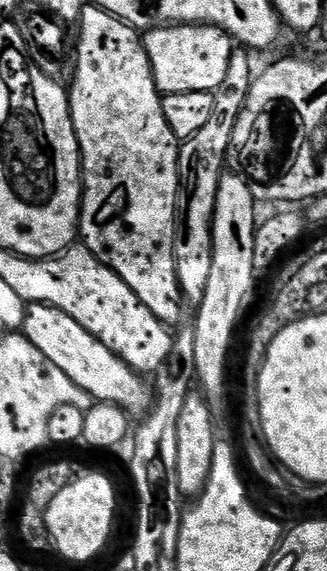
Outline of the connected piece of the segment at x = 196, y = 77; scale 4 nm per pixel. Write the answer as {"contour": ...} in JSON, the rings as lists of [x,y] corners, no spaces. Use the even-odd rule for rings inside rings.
{"contour":[[[169,26],[153,28],[142,36],[144,49],[154,70],[154,82],[164,96],[187,92],[216,92],[226,82],[234,51],[232,37],[220,28]]]}

